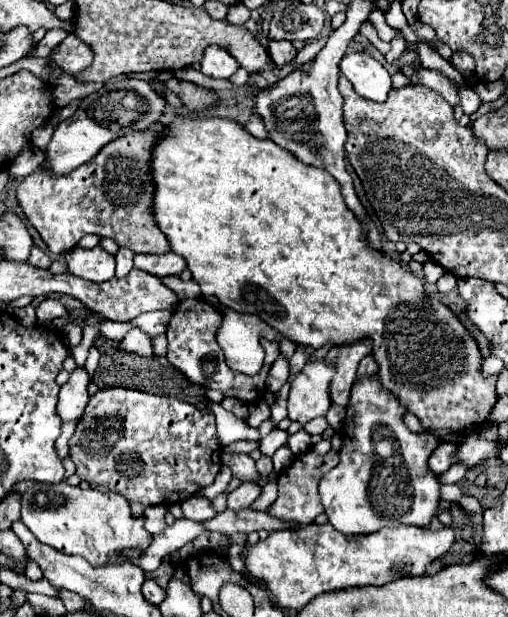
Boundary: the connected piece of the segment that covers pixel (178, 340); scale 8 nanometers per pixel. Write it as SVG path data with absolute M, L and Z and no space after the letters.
M188 298L188 300L178 302L178 306L172 314L172 320L168 324L168 332L166 332L166 336L168 336L168 360L174 368L184 372L186 378L194 384L220 390L226 396L234 394L234 398L240 398L244 402L254 402L266 390L266 376L268 376L270 364L278 356L278 344L276 342L272 344L270 340L261 338L260 343L266 352L264 368L258 372L258 376L238 374L226 364L224 354L220 350L220 344L216 342L216 330L220 328L220 316L222 314L216 308L212 308L208 302L204 302L200 298L194 298L194 300Z

